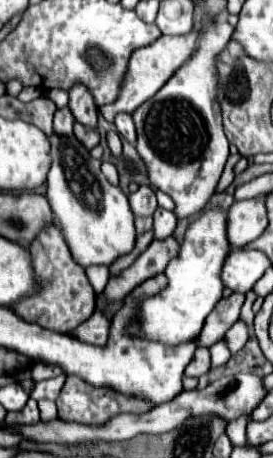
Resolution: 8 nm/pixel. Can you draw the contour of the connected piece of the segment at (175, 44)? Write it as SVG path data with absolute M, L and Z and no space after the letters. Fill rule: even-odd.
M195 20L195 26L189 34L185 34L185 36L161 36L155 42L151 42L149 46L143 46L141 50L133 52L133 58L129 60L129 74L125 76L121 94L113 104L105 104L105 106L99 108L101 116L107 122L113 122L113 118L119 112L133 114L143 102L147 102L155 92L159 92L161 86L175 74L175 70L181 68L191 58L191 54L195 50L195 44L197 44L197 30L199 28L201 28L201 22Z

